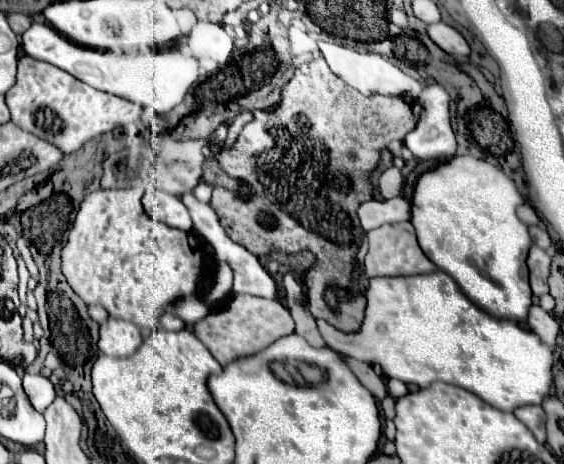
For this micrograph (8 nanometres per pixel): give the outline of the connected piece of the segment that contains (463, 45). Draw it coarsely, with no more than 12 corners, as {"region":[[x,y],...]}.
{"region":[[444,22],[428,26],[428,36],[446,54],[468,56],[470,46]]}

